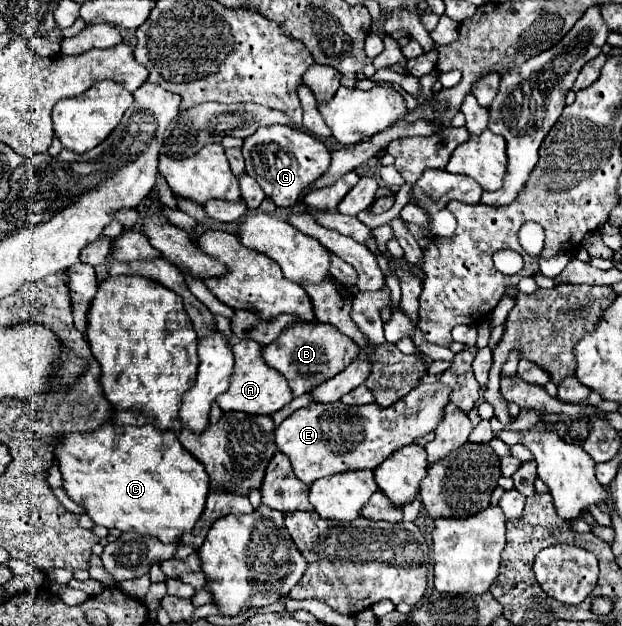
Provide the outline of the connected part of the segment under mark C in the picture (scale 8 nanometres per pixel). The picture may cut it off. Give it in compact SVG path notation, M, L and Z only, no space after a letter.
M104 424L88 434L66 434L56 446L56 460L64 474L66 494L84 506L96 524L104 528L118 528L120 532L154 536L164 544L180 544L182 536L192 532L210 490L208 472L204 472L200 460L192 458L192 454L180 446L176 432L158 432L154 426Z

